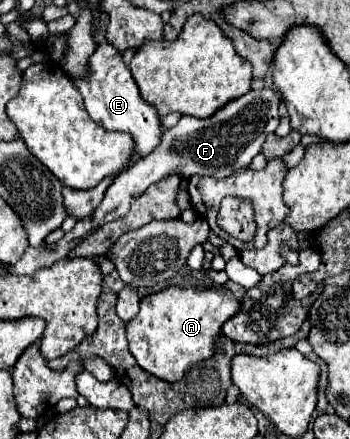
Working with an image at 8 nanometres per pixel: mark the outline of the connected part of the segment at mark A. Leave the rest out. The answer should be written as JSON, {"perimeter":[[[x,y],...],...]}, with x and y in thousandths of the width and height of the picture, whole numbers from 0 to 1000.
{"perimeter":[[[480,654],[400,686],[400,713],[366,731],[360,763],[389,827],[429,854],[503,872],[554,831],[611,809],[611,781],[640,731],[686,708],[686,686],[646,654]]]}

